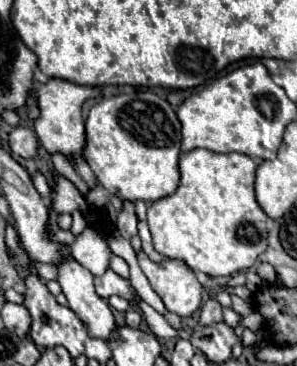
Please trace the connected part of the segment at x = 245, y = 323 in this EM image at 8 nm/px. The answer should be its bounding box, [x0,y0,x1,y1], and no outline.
[235,311,263,335]

